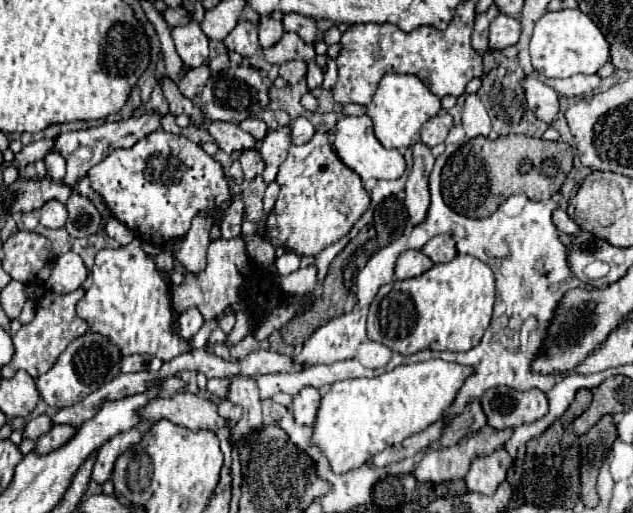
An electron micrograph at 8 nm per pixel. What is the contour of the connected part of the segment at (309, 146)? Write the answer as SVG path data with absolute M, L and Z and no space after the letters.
M315 132L307 144L291 144L287 160L279 166L277 184L281 192L267 218L267 242L297 256L317 256L323 248L343 238L369 206L369 194L361 178L341 164L327 142L327 134L321 132Z

